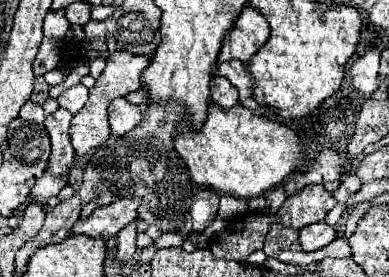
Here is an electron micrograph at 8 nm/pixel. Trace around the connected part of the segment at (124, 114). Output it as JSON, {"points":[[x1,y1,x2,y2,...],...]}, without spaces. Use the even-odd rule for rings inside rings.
{"points":[[123,97,113,99,111,105,109,105,109,125,111,125,111,133,117,135,117,137,123,137,133,127,137,127,141,117,143,117,141,115,141,107,139,105,131,105]]}

